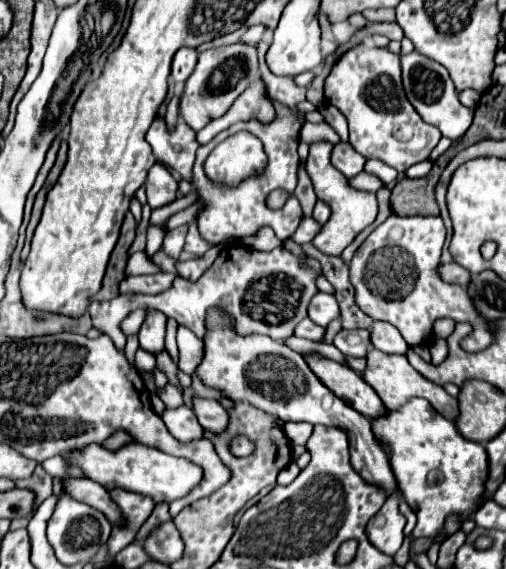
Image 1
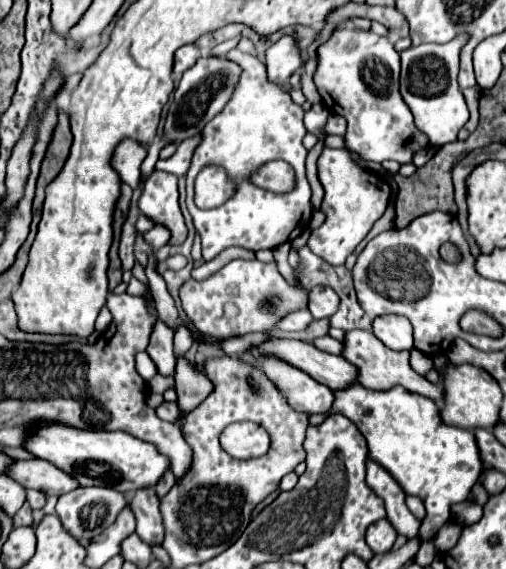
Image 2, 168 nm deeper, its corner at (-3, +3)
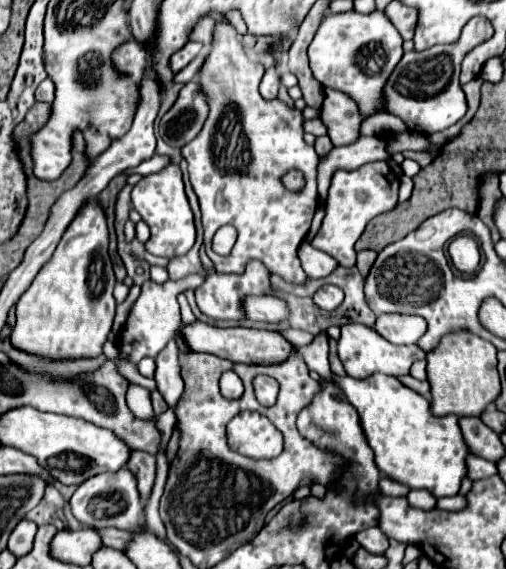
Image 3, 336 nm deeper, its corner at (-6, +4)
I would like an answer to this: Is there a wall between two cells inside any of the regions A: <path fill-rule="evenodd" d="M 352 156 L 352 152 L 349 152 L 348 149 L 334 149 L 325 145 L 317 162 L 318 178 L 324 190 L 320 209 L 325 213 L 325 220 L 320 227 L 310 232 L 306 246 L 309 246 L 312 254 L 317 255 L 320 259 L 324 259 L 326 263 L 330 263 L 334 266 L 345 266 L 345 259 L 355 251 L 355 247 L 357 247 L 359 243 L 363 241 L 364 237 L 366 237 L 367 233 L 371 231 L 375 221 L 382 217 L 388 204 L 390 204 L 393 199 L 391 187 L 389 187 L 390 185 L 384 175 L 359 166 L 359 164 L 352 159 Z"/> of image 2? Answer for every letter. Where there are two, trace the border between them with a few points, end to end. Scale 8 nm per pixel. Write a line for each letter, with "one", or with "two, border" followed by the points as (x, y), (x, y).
A: one

